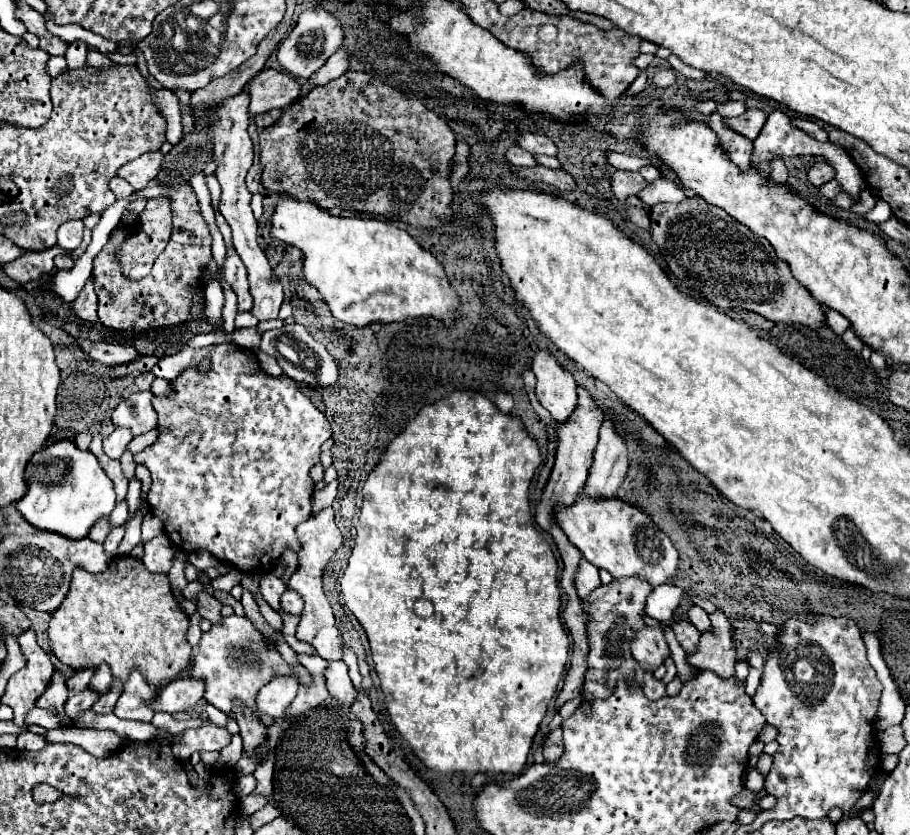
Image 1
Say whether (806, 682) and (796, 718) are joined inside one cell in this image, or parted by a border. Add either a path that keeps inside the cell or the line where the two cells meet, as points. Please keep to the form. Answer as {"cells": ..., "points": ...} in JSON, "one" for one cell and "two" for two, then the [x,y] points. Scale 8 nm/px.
{"cells":"one","points":[[810,702]]}

